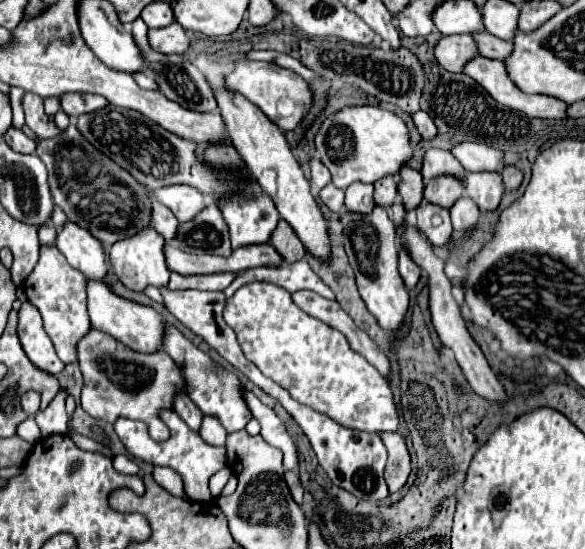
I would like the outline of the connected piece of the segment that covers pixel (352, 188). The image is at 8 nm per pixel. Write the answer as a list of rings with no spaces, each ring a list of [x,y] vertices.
[[[355,181],[345,191],[345,207],[355,213],[371,213],[373,211],[373,185]]]

